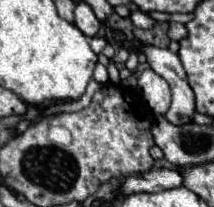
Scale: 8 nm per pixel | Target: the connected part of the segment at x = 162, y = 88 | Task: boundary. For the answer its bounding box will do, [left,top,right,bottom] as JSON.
[137,69,171,115]

